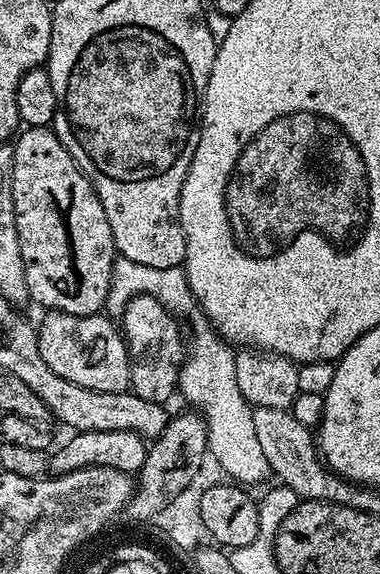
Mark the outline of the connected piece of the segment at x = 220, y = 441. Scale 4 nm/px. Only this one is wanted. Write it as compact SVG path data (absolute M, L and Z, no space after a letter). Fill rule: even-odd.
M211 325L203 327L194 343L191 346L189 343L188 357L178 373L177 393L183 394L206 421L209 457L218 461L219 468L230 477L227 479L251 488L271 477L270 465L260 449L260 439L256 437L256 424L252 424L254 407L244 400L244 394L236 384L235 347L223 340Z

